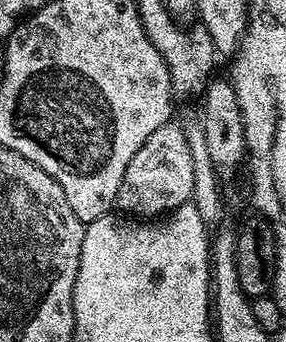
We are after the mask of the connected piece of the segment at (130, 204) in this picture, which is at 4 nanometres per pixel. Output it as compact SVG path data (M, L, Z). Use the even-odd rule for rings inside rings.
M169 121L162 125L162 129L154 129L154 133L146 137L146 145L142 145L142 149L138 149L134 157L130 157L130 165L126 165L126 173L118 189L116 207L128 217L160 217L176 211L183 203L189 202L193 193L194 157L190 157L190 144L186 141L183 126L179 122Z

